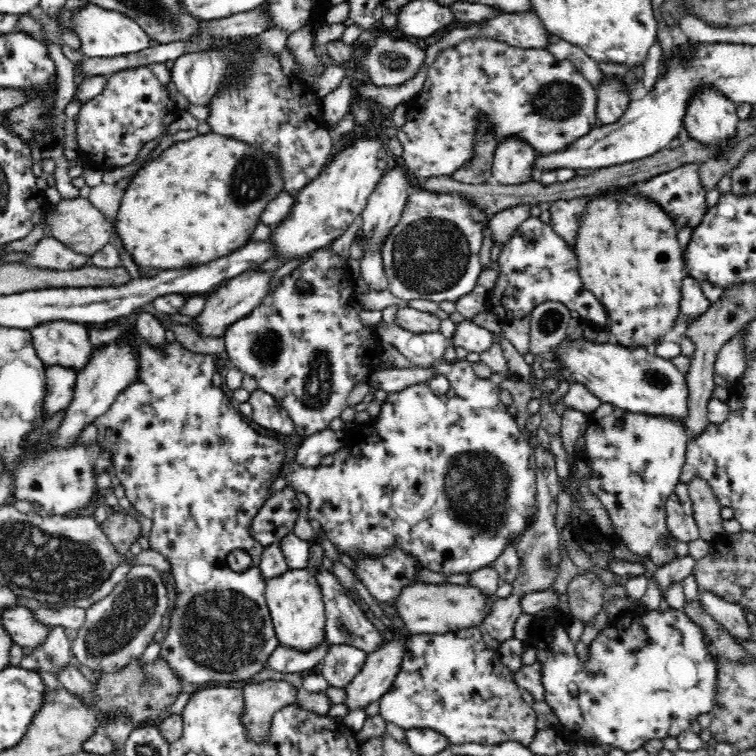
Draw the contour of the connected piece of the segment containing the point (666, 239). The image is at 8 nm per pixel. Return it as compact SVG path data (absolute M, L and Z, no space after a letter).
M628 189L606 191L587 200L585 212L579 218L573 251L578 259L578 271L584 289L592 292L611 317L608 331L613 341L632 349L653 349L676 325L682 298L682 280L687 277L683 264L683 248L678 240L678 225L662 209L662 205L642 193Z

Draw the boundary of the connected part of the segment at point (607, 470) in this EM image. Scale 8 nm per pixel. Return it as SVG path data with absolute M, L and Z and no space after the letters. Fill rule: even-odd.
M602 403L594 413L592 412L587 417L589 423L585 433L582 434L585 444L582 452L589 462L590 470L588 470L588 475L571 475L565 491L573 502L582 506L584 495L580 491L582 485L579 483L581 482L588 488L588 492L597 498L598 502L602 504L602 508L606 510L610 524L612 524L612 533L607 536L608 542L614 544L622 542L630 552L644 558L650 557L658 567L670 564L676 558L673 543L675 539L667 530L665 502L681 481L682 469L685 464L685 450L689 445L690 434L681 424L662 418L631 414L629 411L618 409L608 403ZM666 535L670 537L669 546L662 549L661 540Z

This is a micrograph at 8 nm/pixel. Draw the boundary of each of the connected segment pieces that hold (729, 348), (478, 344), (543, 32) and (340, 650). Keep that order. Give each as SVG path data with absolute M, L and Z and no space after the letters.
M734 336L718 351L713 369L716 376L722 376L729 385L738 381L745 370L746 360L742 353L742 337Z
M472 321L458 322L455 325L454 335L449 339L451 346L463 348L468 353L476 352L479 354L492 348L494 335L488 330L481 328Z
M534 11L520 14L496 14L484 21L478 35L498 39L525 49L548 51L548 42L550 42L548 29Z
M347 644L330 645L316 671L321 673L332 688L344 689L360 672L366 653Z

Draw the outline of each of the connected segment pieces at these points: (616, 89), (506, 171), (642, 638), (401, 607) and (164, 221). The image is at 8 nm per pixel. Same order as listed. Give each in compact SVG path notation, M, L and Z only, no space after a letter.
M618 76L606 78L597 89L597 113L599 126L618 122L631 103L627 88L620 83Z
M504 138L495 148L491 166L492 181L504 186L518 186L536 180L533 148L517 138Z
M669 608L665 613L646 613L642 622L614 617L587 646L584 661L574 651L574 644L560 623L563 618L557 615L555 619L558 623L552 628L552 638L546 642L535 639L537 658L542 661L543 701L558 722L552 728L564 736L568 745L592 743L629 753L643 748L648 740L682 735L689 730L689 720L695 720L698 714L707 714L712 708L717 677L715 657L704 649L701 627L681 611Z
M412 583L403 586L393 600L398 618L402 620L406 632L417 634L436 634L453 631L459 628L480 625L490 608L484 605L486 594L473 586L452 584Z
M211 132L205 135L198 135L187 141L174 143L167 149L164 149L155 159L144 164L134 174L125 188L119 207L114 215L113 227L121 242L121 246L130 254L132 262L143 274L153 274L164 270L179 270L180 268L194 268L194 266L200 266L200 264L208 264L208 262L212 262L216 258L228 256L230 252L238 250L238 248L242 248L242 246L248 243L251 232L259 223L259 214L265 209L269 200L281 193L282 179L280 178L279 170L277 170L277 162L271 156L240 142L236 138L226 138Z

